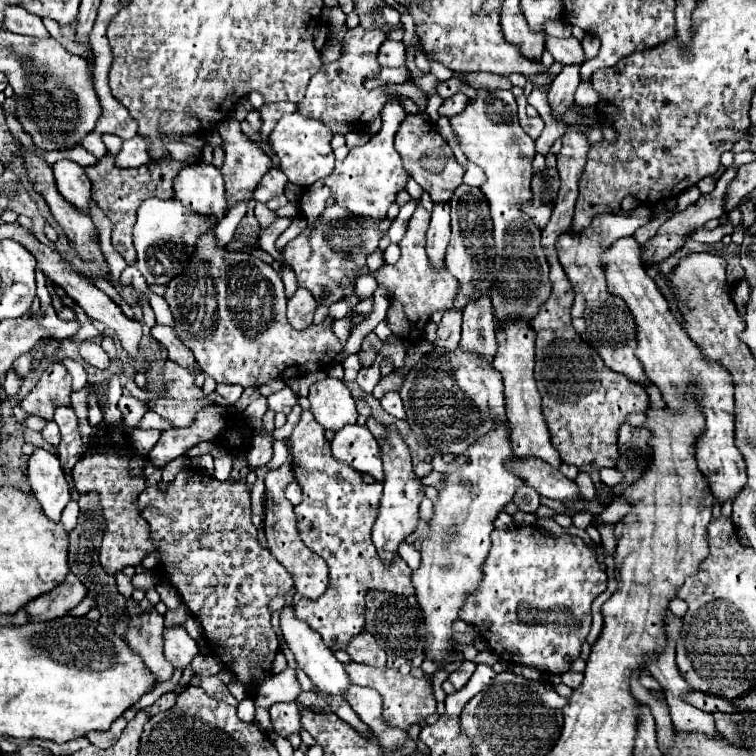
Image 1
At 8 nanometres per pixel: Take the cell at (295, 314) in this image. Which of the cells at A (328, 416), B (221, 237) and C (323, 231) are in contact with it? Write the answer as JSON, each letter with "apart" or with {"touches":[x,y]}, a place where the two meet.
{"A":"apart","B":"apart","C":{"touches":[307,290]}}

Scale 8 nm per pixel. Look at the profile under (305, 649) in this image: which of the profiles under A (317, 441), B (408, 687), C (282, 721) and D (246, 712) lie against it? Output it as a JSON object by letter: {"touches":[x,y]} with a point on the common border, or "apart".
{"A":{"touches":[312,628]},"B":{"touches":[347,674]},"C":"apart","D":"apart"}

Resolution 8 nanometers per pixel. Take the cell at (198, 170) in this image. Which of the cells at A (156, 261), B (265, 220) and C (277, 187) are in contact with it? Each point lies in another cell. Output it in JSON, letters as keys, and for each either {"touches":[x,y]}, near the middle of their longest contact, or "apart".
{"A":{"touches":[193,211]},"B":"apart","C":"apart"}

